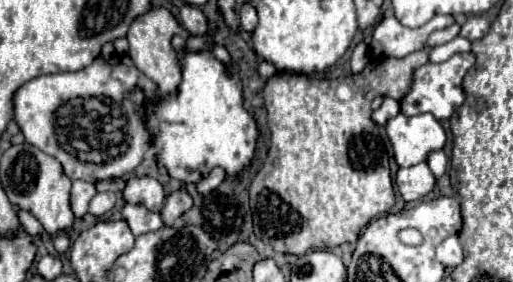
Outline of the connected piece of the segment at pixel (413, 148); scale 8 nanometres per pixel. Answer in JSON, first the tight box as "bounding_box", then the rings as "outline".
{"bounding_box":[385,113,447,167],"outline":[[[399,113],[387,121],[385,129],[399,167],[411,167],[427,161],[429,153],[443,149],[447,141],[447,133],[441,123],[427,113],[415,117]]]}

